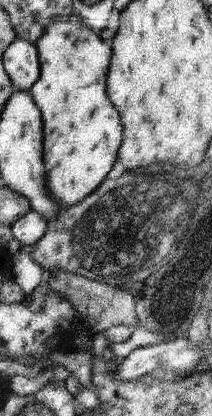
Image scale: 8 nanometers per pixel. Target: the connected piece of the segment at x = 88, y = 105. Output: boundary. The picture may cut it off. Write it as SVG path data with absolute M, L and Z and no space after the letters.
M72 17L68 18L68 22L58 22L54 20L48 25L45 34L37 40L37 49L40 53L41 76L36 83L33 84L29 92L33 95L33 99L37 103L37 107L41 109L41 117L44 122L44 161L45 169L48 176L48 187L50 195L58 202L60 207L70 207L81 200L84 200L88 194L94 192L97 186L100 186L102 180L108 176L108 172L112 170L114 162L116 162L116 154L122 140L122 122L120 122L120 114L116 112L116 108L112 106L110 98L106 96L106 74L109 71L110 56L112 56L112 48L100 38L100 34L96 36L92 30L86 28L86 46L84 46L84 24L82 22L72 22Z

